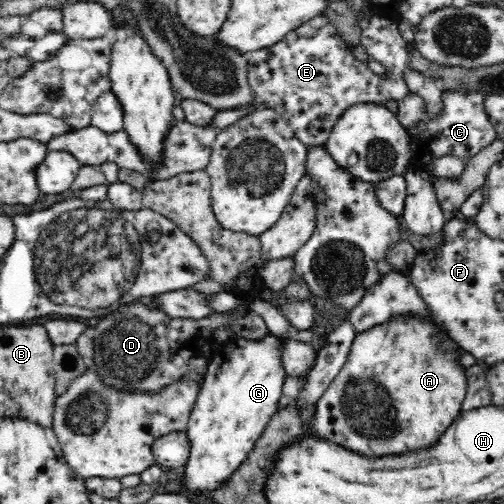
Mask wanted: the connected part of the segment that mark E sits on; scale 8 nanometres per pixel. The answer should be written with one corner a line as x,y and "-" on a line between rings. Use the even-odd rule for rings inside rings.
325,15
316,16
304,25
298,26
297,30
292,30
292,33
286,35
284,40
261,50
244,53
244,57
248,60
247,79
257,100
265,102
268,109
274,109
280,113
284,121
292,127
296,139
306,145
306,151
312,147
325,148
326,141
340,118
340,114
348,106
360,104
360,102
387,105
391,100
400,100
404,94
408,94
409,88
403,77
403,71
409,65
408,44
401,39
397,21
385,15
374,15
369,20
368,28
362,30
360,44
368,53
369,59
376,60
385,67
384,74
379,75
372,72
365,62
354,58
352,46
340,37

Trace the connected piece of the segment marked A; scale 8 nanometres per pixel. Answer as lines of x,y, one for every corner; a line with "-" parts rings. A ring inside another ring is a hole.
398,314
354,336
344,366
314,405
313,436
340,445
361,457
403,455
434,446
459,417
467,393
467,374
459,363
460,348
437,319

